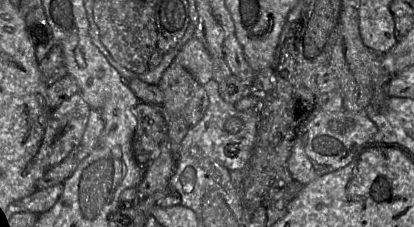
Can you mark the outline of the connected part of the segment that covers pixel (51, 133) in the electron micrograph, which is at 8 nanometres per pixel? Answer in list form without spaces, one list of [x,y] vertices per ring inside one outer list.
[[[77,92],[51,111],[38,151],[43,169],[59,164],[76,151],[86,129],[90,110],[80,92]]]

